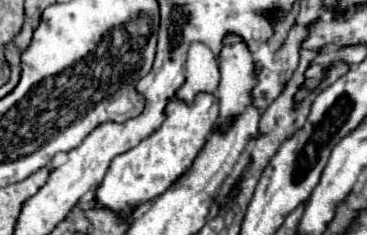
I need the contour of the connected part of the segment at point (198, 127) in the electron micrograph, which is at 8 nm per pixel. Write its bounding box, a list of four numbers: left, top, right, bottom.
[94,94,218,216]

